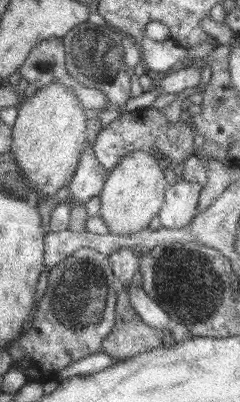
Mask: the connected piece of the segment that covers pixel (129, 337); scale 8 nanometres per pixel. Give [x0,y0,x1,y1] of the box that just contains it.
[102,288,174,359]

